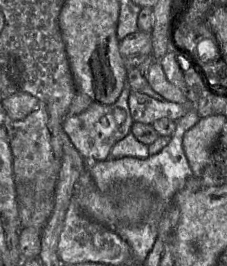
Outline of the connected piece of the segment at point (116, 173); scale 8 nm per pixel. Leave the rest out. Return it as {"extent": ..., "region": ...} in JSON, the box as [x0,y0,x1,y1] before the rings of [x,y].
{"extent":[89,109,200,204],"region":[[[195,109],[188,112],[176,121],[176,130],[168,144],[157,154],[150,155],[145,159],[136,157],[108,158],[104,161],[90,163],[89,172],[98,187],[103,192],[109,192],[115,185],[121,183],[137,183],[145,187],[156,200],[168,204],[176,192],[183,189],[186,181],[193,176],[191,167],[187,161],[183,149],[183,136],[200,120]]]}

